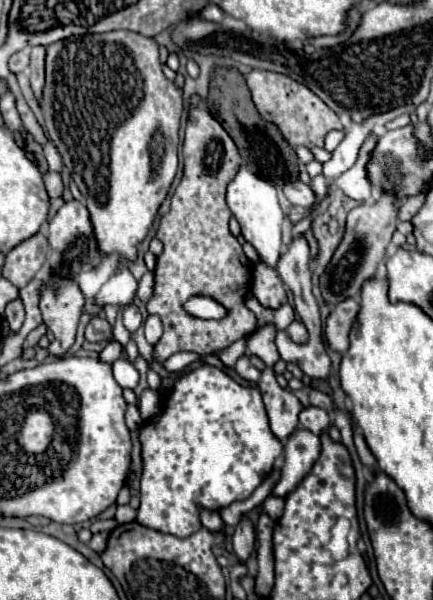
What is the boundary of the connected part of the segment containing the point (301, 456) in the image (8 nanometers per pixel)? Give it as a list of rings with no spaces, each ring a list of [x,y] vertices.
[[[298,428],[284,446],[282,476],[274,486],[272,494],[286,498],[290,492],[294,492],[302,478],[312,470],[316,458],[320,456],[320,450],[322,450],[320,438],[310,430]]]

